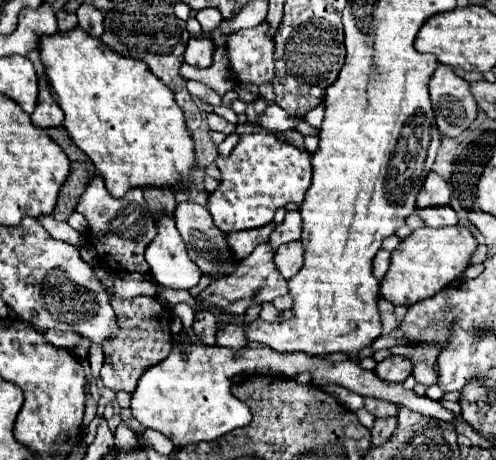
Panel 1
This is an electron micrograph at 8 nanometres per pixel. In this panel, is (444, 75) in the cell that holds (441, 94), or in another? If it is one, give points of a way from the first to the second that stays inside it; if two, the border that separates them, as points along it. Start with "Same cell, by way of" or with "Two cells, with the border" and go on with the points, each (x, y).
Same cell, by way of (446, 88)

